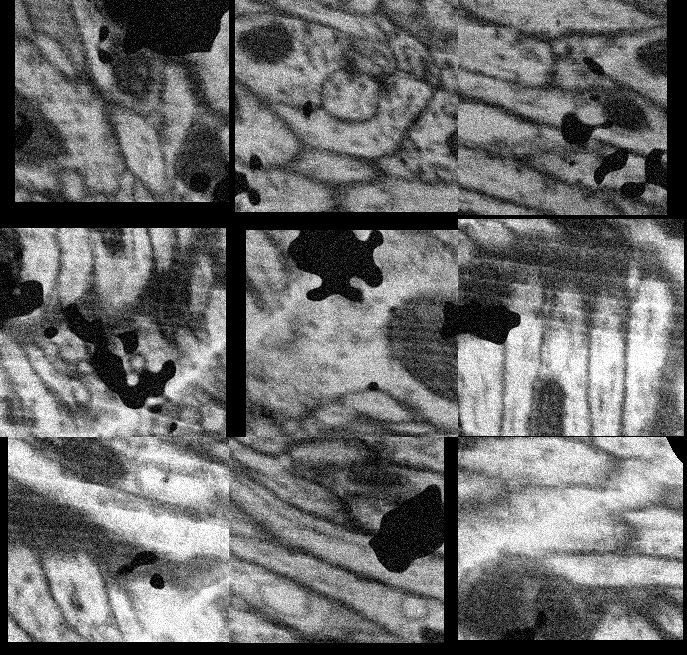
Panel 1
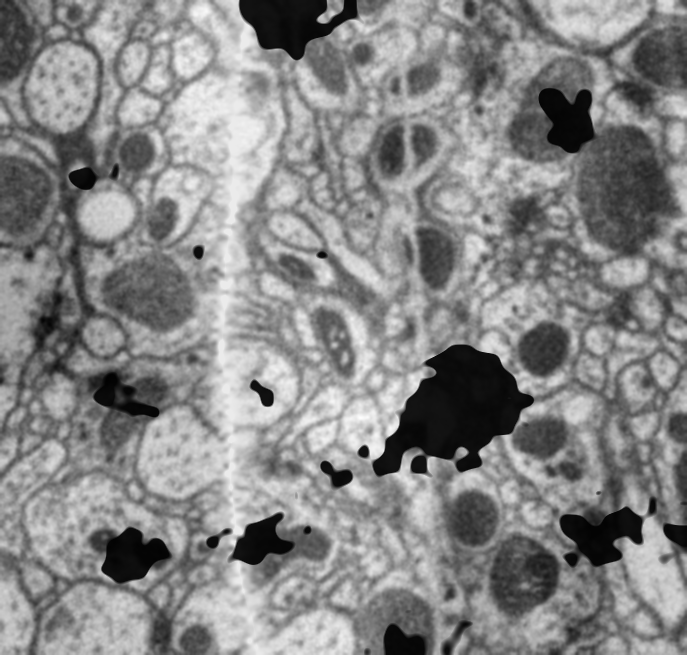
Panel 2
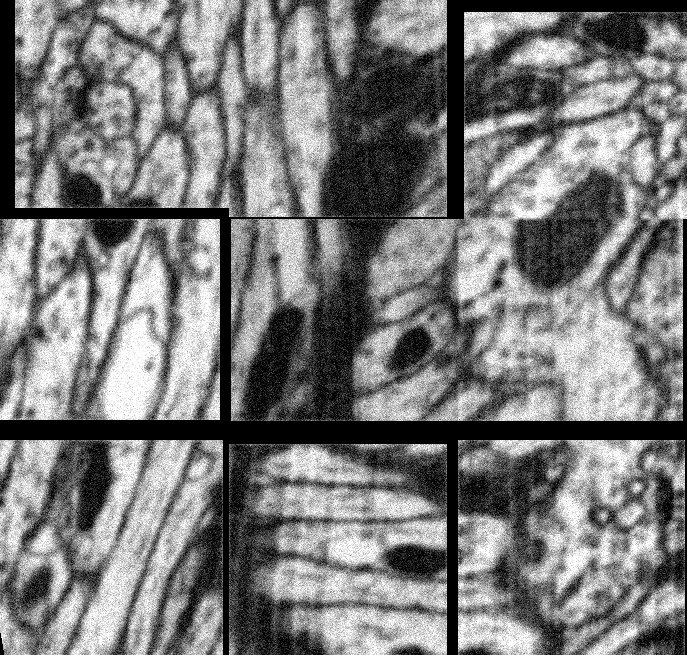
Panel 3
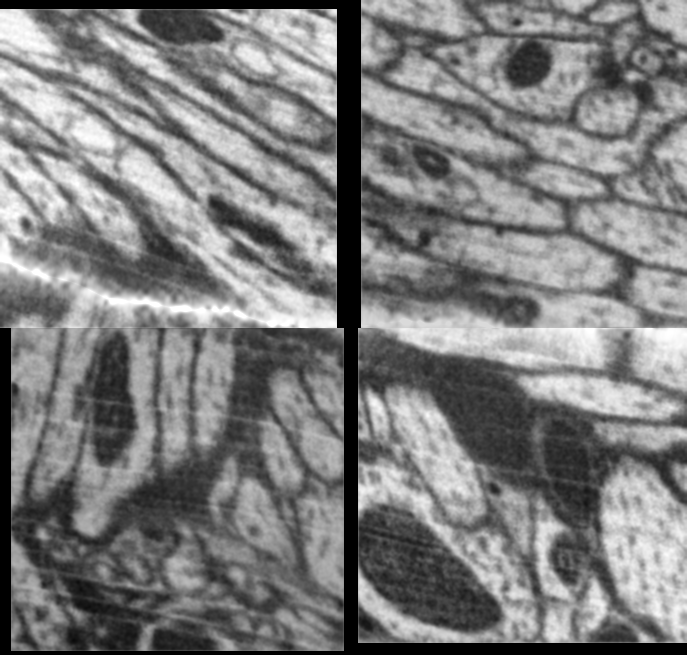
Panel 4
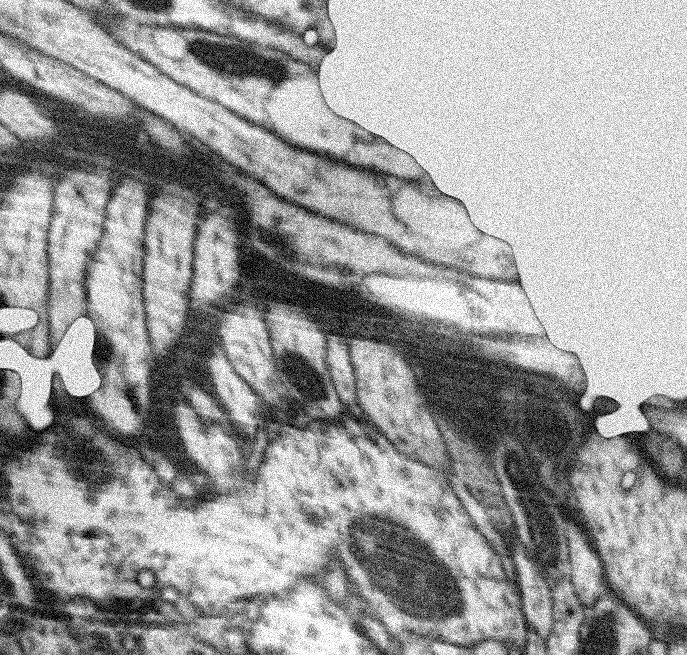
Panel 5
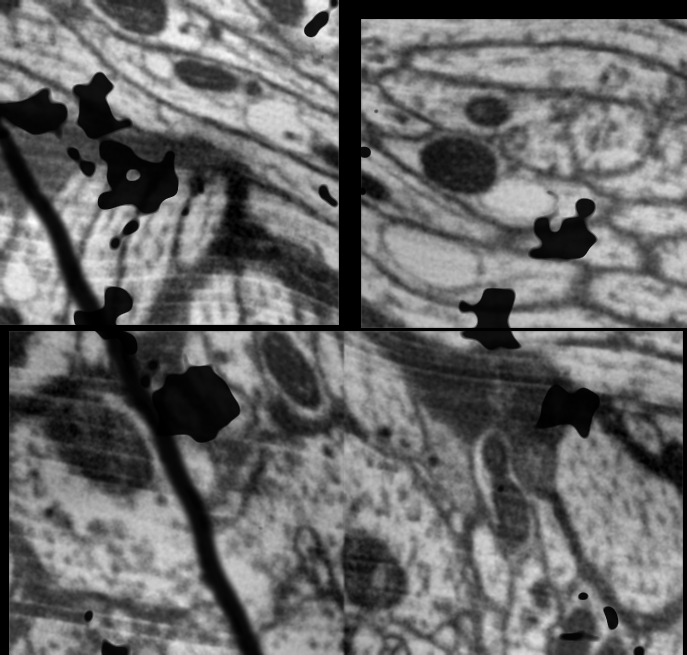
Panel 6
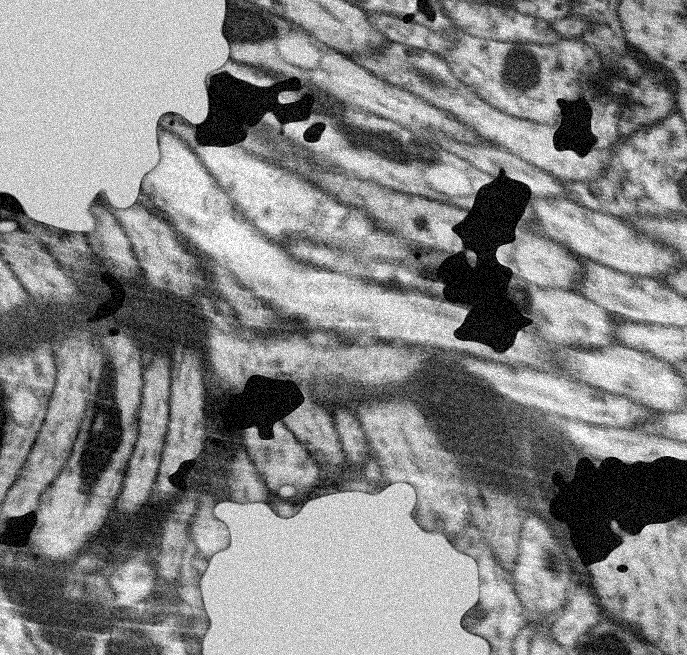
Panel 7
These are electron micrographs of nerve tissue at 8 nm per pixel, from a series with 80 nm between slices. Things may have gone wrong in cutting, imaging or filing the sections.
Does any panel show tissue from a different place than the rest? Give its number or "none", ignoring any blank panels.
2

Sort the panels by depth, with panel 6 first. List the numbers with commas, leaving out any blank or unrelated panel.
6, 5, 3, 1, 4, 7

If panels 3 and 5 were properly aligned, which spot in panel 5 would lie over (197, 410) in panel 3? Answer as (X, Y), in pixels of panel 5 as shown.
(267, 181)

